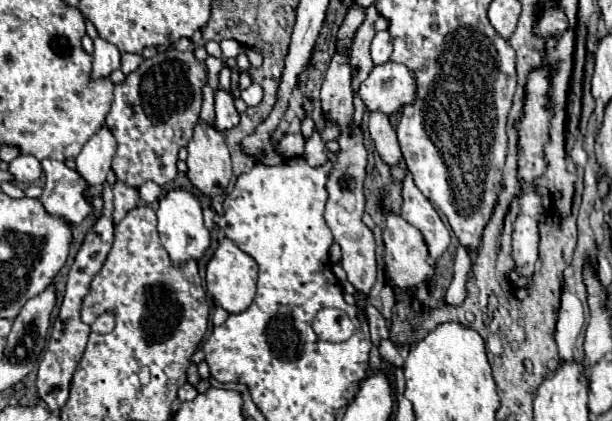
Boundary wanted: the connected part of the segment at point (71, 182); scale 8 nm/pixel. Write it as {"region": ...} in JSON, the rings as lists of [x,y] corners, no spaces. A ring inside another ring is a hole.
{"region":[[[44,159],[42,169],[46,175],[46,185],[40,203],[48,215],[56,215],[72,225],[82,223],[84,217],[92,211],[84,199],[86,183],[82,177],[56,159]]]}

